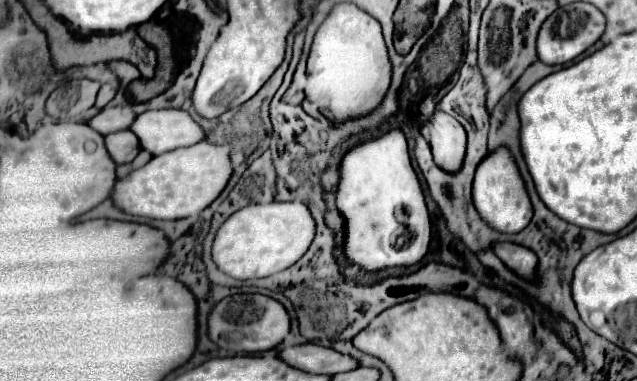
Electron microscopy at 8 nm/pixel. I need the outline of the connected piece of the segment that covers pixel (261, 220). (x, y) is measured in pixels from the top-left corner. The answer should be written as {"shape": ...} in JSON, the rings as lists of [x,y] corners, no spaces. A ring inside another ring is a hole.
{"shape":[[[270,202],[246,206],[232,214],[218,230],[212,244],[216,266],[232,278],[266,278],[296,264],[310,248],[316,234],[316,222],[302,202]]]}

